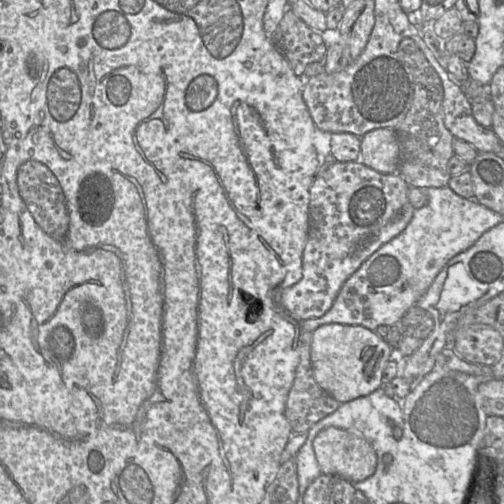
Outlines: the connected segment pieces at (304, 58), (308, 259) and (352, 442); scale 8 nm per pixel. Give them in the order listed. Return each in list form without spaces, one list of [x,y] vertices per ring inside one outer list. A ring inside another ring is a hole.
[[[286,9],[283,18],[278,24],[270,40],[274,47],[285,57],[296,76],[303,76],[306,67],[314,62],[325,61],[327,52],[323,32],[318,32],[308,27],[298,18],[291,9]]]
[[[322,161],[310,187],[309,232],[302,255],[302,278],[284,289],[281,304],[300,320],[319,318],[332,306],[344,282],[382,245],[398,236],[410,222],[414,207],[408,199],[409,185],[398,173],[384,174],[359,161]]]
[[[327,427],[318,432],[313,440],[316,460],[322,473],[336,475],[351,482],[366,480],[377,467],[377,455],[371,443],[355,431]]]

